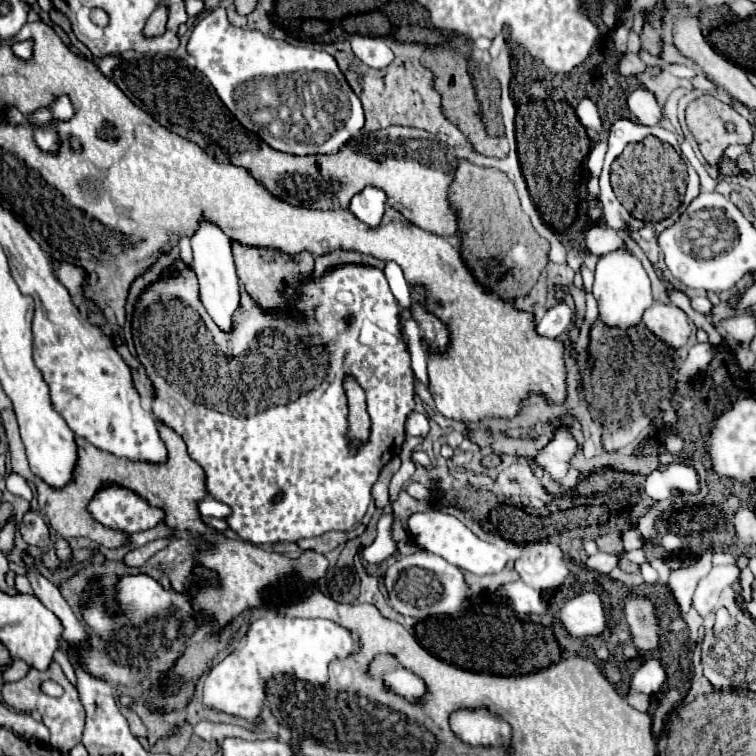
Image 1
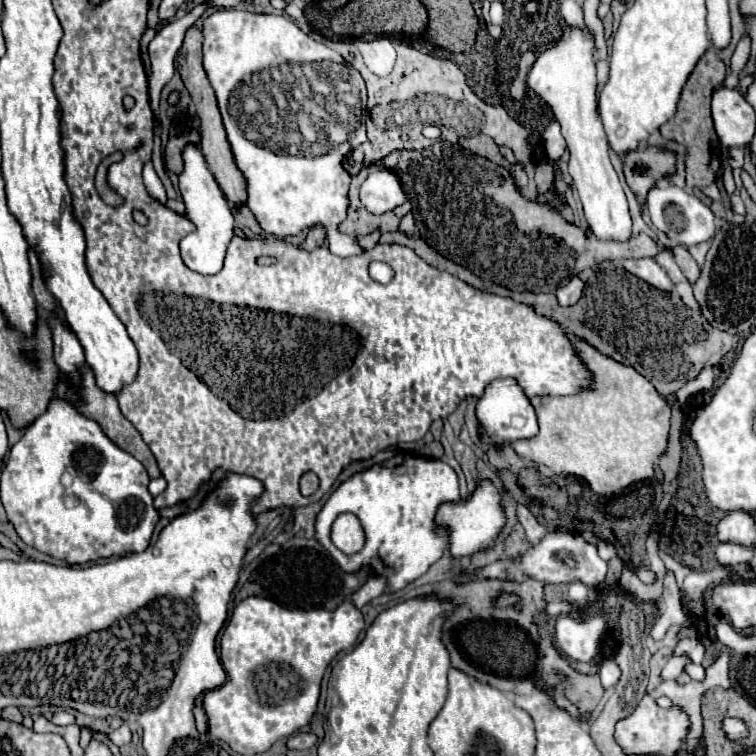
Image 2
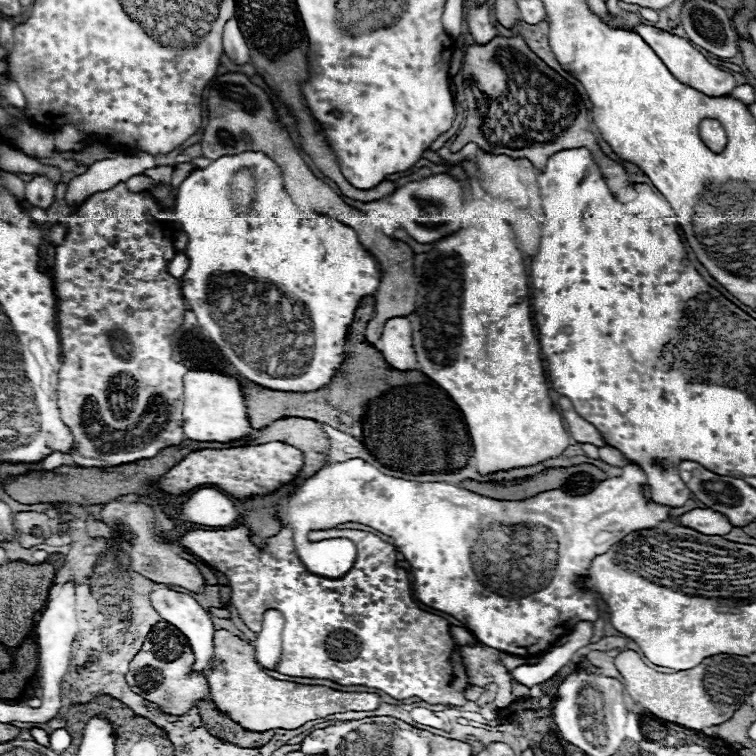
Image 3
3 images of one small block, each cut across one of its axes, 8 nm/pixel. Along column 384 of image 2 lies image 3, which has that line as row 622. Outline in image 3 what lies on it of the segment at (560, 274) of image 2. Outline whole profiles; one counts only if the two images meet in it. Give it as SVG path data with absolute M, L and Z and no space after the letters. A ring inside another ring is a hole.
M160 620L158 624L152 626L142 650L130 662L126 682L136 694L158 704L164 712L180 716L188 712L198 700L210 698L206 676L192 672L192 664L194 664L194 652L188 638L184 638L184 634L176 630L176 626Z

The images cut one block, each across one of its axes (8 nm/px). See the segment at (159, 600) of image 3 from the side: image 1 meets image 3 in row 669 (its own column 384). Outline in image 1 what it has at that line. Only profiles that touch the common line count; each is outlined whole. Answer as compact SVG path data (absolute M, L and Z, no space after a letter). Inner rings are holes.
M364 188L354 196L348 208L360 222L368 226L378 226L382 220L382 214L386 210L386 194L378 188Z

